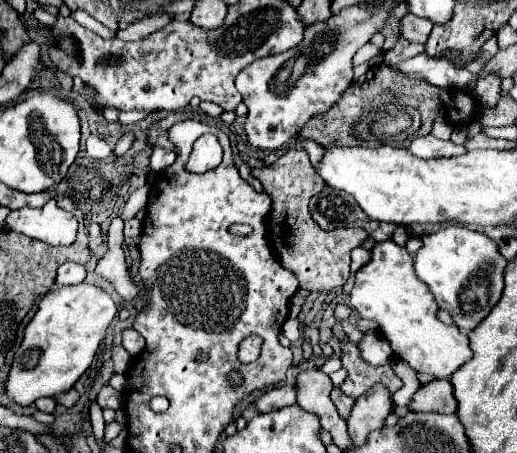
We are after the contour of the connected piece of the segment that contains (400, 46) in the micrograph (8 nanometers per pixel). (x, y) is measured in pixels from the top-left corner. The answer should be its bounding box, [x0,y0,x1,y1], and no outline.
[384,37,424,66]

